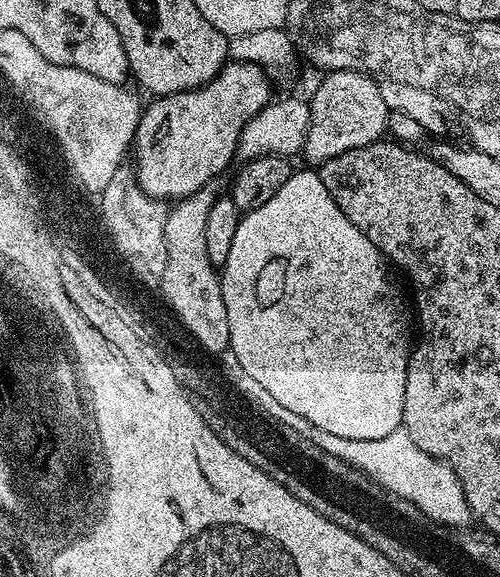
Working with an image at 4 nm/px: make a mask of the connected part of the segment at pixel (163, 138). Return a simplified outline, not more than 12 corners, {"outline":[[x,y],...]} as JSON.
{"outline":[[238,60],[202,88],[156,97],[133,135],[156,200],[195,194],[234,163],[271,103]]}

